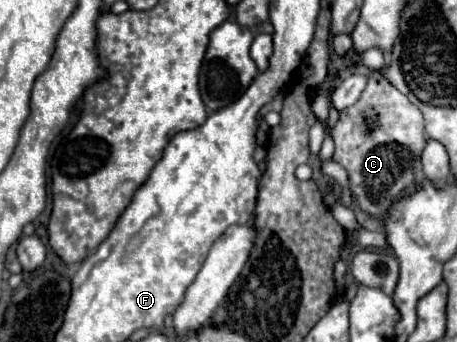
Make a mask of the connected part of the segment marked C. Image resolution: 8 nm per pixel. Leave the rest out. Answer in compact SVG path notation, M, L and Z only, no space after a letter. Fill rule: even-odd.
M369 71L369 81L361 99L339 113L333 137L335 135L333 159L347 169L359 207L373 217L383 217L397 197L415 191L425 179L421 171L421 151L427 141L423 115L381 75L381 71ZM369 115L377 117L377 125L371 133L365 131L363 121Z

